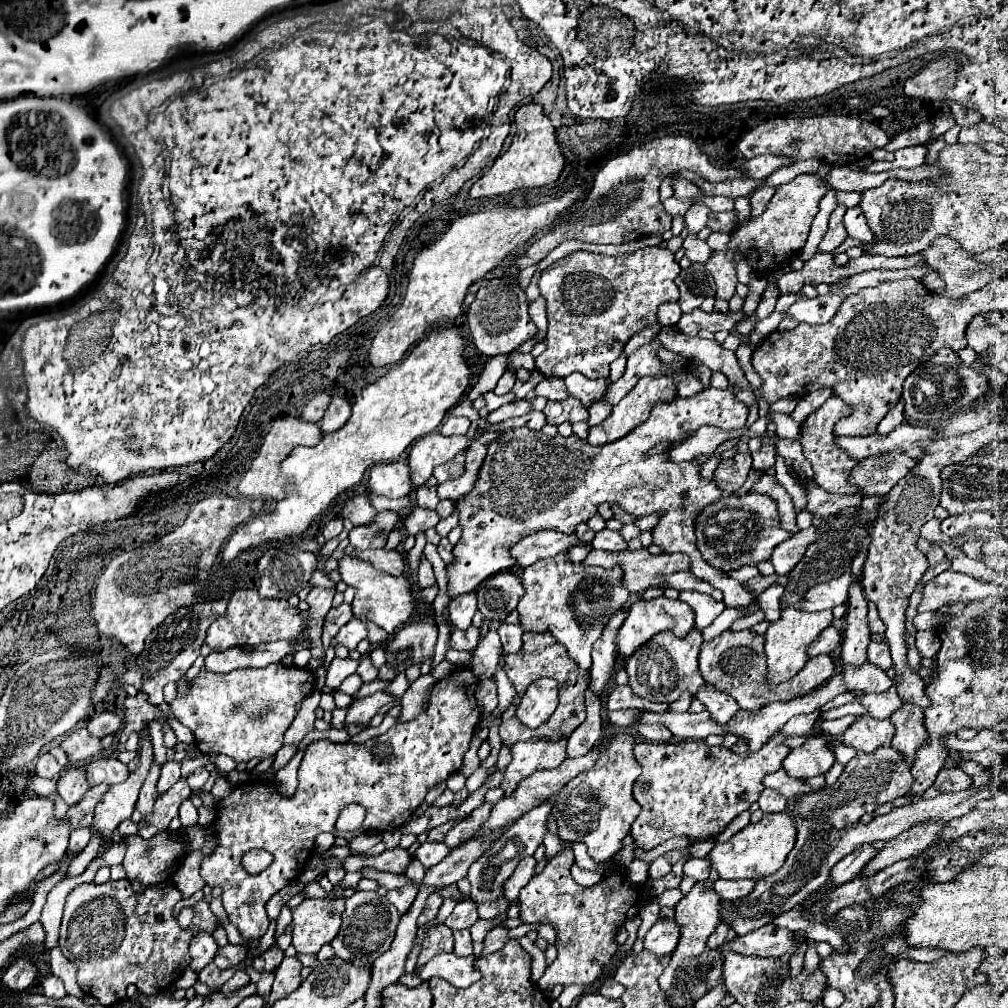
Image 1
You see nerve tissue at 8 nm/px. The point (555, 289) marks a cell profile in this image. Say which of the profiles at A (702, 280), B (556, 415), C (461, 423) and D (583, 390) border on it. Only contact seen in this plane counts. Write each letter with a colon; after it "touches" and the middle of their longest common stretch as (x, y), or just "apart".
A: touches (676, 284)
B: apart
C: apart
D: touches (586, 376)

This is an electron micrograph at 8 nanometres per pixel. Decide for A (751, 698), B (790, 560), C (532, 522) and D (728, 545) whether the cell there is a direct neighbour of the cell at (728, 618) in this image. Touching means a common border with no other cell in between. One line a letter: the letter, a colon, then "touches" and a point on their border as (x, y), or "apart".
A: touches (716, 636)
B: apart
C: touches (741, 607)
D: apart

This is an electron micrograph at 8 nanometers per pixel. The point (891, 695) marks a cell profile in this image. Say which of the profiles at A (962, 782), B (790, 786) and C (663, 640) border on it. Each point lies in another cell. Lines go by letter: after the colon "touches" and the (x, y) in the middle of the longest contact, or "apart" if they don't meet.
A: apart
B: apart
C: apart

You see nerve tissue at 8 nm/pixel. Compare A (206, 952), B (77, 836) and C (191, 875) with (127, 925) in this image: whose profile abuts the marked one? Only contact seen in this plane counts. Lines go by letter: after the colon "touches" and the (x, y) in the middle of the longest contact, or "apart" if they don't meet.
A: touches (189, 943)
B: apart
C: touches (177, 888)

